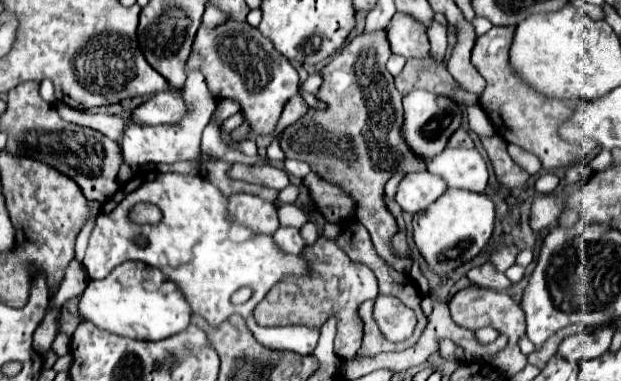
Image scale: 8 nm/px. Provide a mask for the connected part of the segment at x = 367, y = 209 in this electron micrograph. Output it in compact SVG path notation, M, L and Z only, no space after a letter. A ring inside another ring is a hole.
M383 28L381 32L363 32L363 34L355 36L323 68L323 86L319 88L317 98L327 102L327 110L319 112L319 110L309 108L309 112L301 120L297 120L295 124L285 128L283 140L281 140L281 148L285 152L285 158L307 162L315 174L319 174L327 182L339 184L341 188L345 188L349 198L355 200L355 216L359 222L355 218L351 218L345 224L341 224L343 230L339 232L339 236L335 240L337 246L351 260L361 262L375 272L375 276L379 280L379 294L389 294L389 296L399 298L405 306L409 306L417 314L417 328L415 328L413 336L405 342L393 344L383 338L383 334L379 332L379 328L373 320L373 300L363 302L359 306L359 316L365 322L365 336L363 336L363 346L359 348L357 356L375 356L379 352L405 350L409 346L415 346L421 332L427 326L427 316L423 314L423 310L419 306L421 296L419 296L417 288L411 282L395 280L397 272L409 274L409 270L411 270L411 260L407 260L409 246L405 242L405 232L403 230L397 232L395 218L383 202L385 182L395 172L425 170L425 162L419 160L407 148L407 144L403 142L403 138L399 134L401 116L403 116L401 94L407 96L413 90L429 90L429 92L437 92L439 96L469 96L465 90L457 88L457 82L449 76L445 64L443 62L435 64L433 58L407 60L403 72L399 76L395 76L395 84L393 84L393 76L385 70L385 62L389 60L389 56L391 56L391 48L389 48L389 40L387 40L387 28ZM391 238L393 238L395 256L391 254Z

